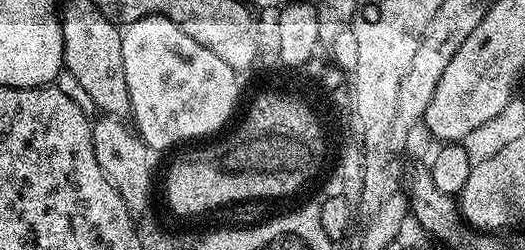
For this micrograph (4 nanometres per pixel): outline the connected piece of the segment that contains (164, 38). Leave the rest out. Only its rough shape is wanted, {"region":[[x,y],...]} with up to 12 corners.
{"region":[[167,16],[122,29],[148,148],[214,137],[240,77]]}

